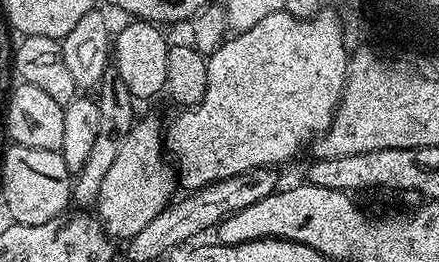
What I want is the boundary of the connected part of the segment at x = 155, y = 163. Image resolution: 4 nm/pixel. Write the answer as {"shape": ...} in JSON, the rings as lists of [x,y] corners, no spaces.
{"shape":[[[141,116],[132,126],[130,135],[126,135],[126,143],[122,143],[110,171],[106,171],[94,209],[104,232],[117,242],[124,243],[138,235],[138,231],[142,231],[154,215],[173,204],[176,189],[178,174],[173,162],[166,156],[165,130],[154,118]]]}

